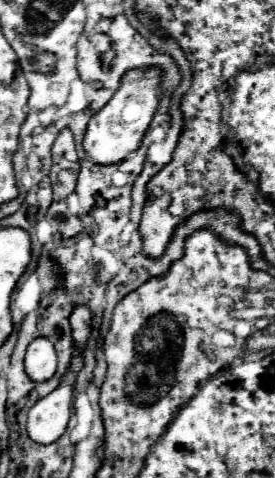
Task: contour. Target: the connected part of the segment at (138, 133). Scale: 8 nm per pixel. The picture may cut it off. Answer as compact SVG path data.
M156 68L130 70L122 80L120 90L112 96L112 100L88 122L88 130L84 136L84 152L90 156L90 160L94 160L96 164L118 164L126 160L126 156L134 154L140 148L142 136L148 130L156 112L158 94L160 72Z

